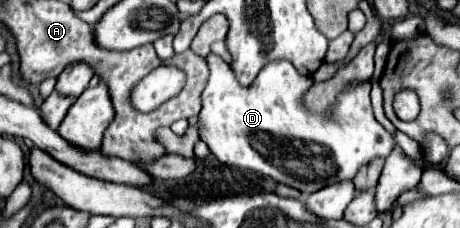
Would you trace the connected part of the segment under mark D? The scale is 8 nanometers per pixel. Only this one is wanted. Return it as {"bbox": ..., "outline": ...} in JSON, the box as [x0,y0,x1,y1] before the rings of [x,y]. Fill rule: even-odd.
{"bbox":[199,53,395,197],"outline":[[[211,53],[207,57],[207,63],[211,75],[203,91],[203,109],[199,113],[199,125],[201,139],[209,145],[211,153],[221,163],[267,175],[277,183],[289,185],[297,189],[303,197],[307,197],[325,185],[343,179],[353,179],[361,165],[373,161],[375,157],[387,157],[395,145],[393,137],[373,117],[369,83],[349,85],[343,93],[337,95],[337,101],[325,113],[313,113],[303,103],[303,97],[311,89],[313,79],[299,75],[289,61],[269,61],[249,87],[243,87],[239,85],[239,81],[235,81],[235,73],[221,57]]]}

